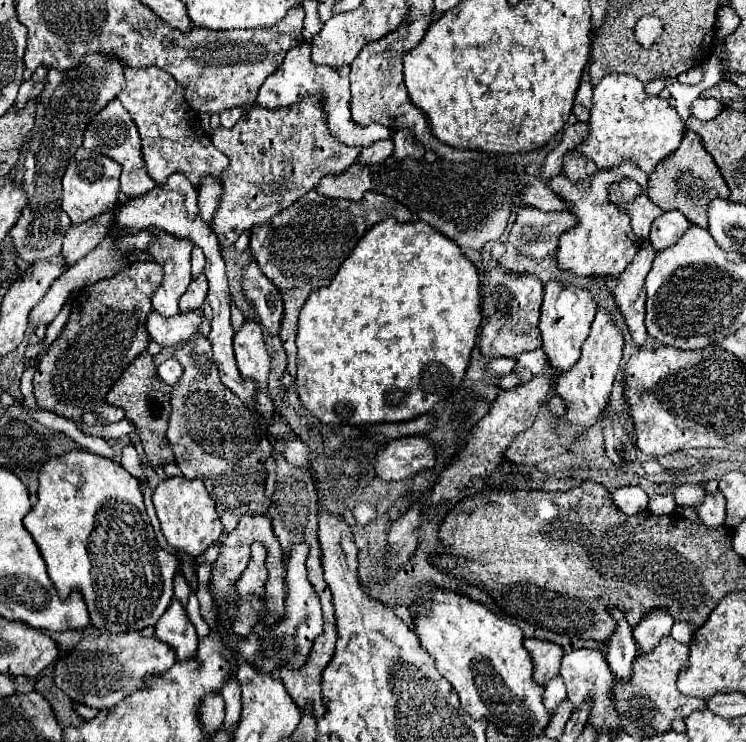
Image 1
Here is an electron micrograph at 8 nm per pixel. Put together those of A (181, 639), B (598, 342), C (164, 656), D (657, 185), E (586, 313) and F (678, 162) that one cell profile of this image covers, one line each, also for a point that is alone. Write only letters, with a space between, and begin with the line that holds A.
A
B
C
D F
E

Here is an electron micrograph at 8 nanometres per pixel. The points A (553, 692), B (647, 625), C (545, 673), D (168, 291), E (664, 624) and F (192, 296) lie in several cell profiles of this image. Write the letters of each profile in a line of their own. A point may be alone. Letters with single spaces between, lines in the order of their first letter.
A
B E
C
D
F

